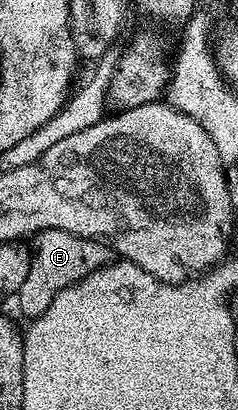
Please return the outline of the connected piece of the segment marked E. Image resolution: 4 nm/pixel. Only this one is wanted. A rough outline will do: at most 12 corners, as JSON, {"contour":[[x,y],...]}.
{"contour":[[68,231],[34,236],[17,296],[28,320],[107,266],[106,243]]}

